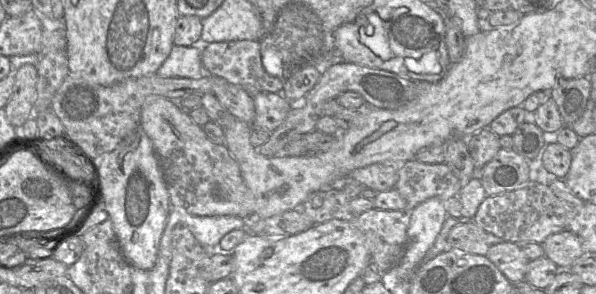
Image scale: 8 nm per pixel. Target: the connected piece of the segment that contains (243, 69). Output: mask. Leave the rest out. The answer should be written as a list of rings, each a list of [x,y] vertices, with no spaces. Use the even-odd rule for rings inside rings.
[[[253,40],[214,42],[202,45],[201,64],[206,75],[223,78],[250,91],[280,93],[285,80],[269,75],[263,67],[260,44]]]

